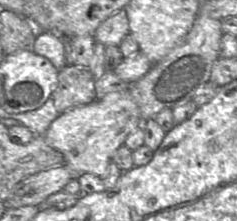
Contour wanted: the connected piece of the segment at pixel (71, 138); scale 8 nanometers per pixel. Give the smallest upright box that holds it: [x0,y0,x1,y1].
[42,88,141,177]

